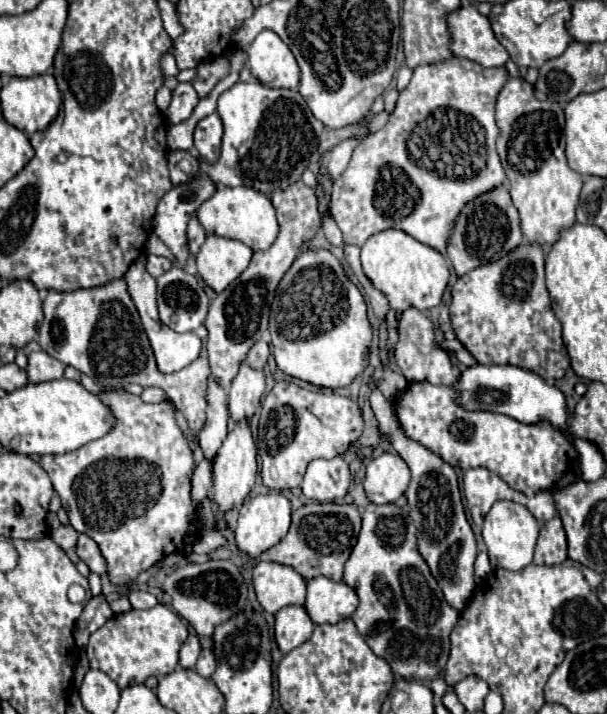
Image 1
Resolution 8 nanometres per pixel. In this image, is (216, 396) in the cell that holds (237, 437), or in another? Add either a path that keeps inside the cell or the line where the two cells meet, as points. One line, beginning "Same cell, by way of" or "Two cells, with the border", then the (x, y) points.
Two cells, with the border (212, 460), (221, 448), (225, 437), (227, 437), (228, 426), (231, 421)

